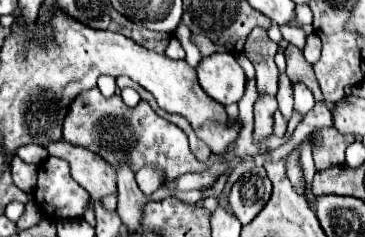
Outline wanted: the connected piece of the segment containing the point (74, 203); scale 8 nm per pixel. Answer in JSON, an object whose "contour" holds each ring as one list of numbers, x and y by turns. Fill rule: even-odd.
{"contour":[[50,156,38,166,34,198,38,204,52,204,52,218,82,218,88,210,90,194,72,180,66,160]]}

